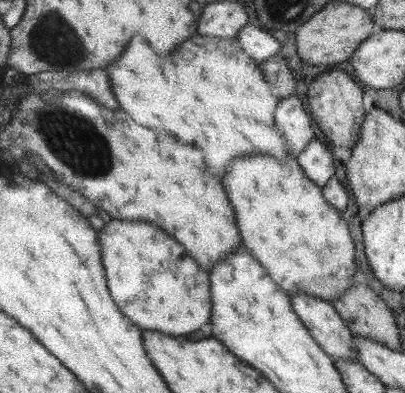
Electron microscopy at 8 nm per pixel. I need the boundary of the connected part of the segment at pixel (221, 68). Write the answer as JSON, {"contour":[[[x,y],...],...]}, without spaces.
{"contour":[[[133,36],[119,60],[107,68],[114,98],[121,106],[119,110],[127,112],[131,120],[145,128],[165,130],[177,142],[199,148],[203,152],[205,168],[217,180],[225,176],[231,160],[239,156],[266,155],[279,161],[291,158],[285,139],[281,131],[276,130],[273,119],[278,99],[271,95],[258,63],[243,52],[236,38],[223,44],[223,48],[215,48],[207,40],[209,38],[193,36],[185,40],[185,44],[179,44],[179,48],[175,48],[169,56],[161,58],[145,46],[145,40]]]}

